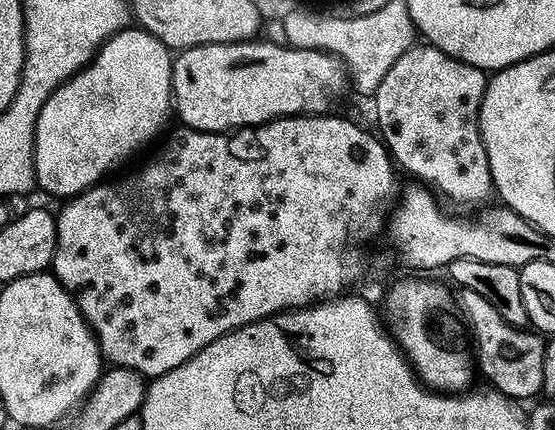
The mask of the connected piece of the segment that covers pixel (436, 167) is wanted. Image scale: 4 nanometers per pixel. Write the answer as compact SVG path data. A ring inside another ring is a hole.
M417 43L395 60L379 83L375 94L377 101L375 129L393 161L401 169L405 168L411 176L418 177L421 180L418 182L424 183L434 194L442 198L450 197L461 205L477 205L491 196L488 188L473 189L473 177L483 179L489 177L487 151L483 147L479 127L479 111L486 84L486 70L463 63L439 51L434 45Z

